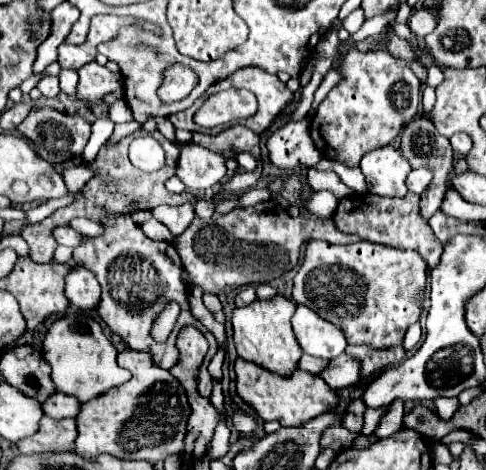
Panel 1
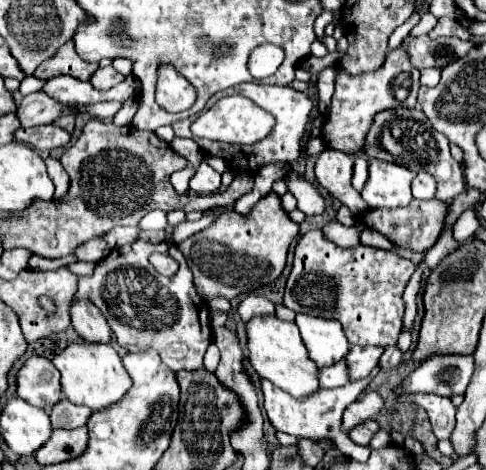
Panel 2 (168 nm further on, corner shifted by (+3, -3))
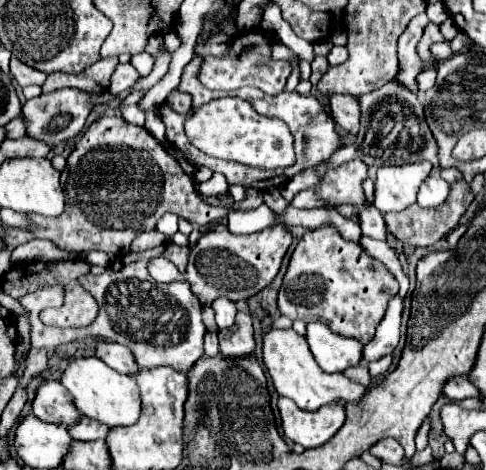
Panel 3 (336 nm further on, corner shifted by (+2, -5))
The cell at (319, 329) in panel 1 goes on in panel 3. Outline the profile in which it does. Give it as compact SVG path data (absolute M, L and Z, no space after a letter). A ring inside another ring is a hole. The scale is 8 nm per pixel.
M308 323L306 339L316 363L326 373L342 373L362 361L364 345L356 339L334 335L324 323Z

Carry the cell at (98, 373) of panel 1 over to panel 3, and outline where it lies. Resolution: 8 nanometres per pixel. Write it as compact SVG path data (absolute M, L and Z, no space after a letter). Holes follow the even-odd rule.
M82 357L72 361L62 375L62 385L70 391L70 395L74 397L74 405L82 415L108 427L134 425L140 417L140 391L134 377L114 371L98 357Z

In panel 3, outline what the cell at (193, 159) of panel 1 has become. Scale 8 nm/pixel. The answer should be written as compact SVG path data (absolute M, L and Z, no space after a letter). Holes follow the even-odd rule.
M214 173L208 181L200 183L200 193L206 195L206 197L214 197L214 195L220 195L228 189L228 183L226 183L226 177L220 175L220 173Z

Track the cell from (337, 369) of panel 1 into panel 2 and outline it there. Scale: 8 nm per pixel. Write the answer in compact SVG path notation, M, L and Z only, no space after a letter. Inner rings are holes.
M367 347L367 349L355 349L349 351L345 357L349 381L359 381L369 377L369 373L375 369L383 349L381 347Z

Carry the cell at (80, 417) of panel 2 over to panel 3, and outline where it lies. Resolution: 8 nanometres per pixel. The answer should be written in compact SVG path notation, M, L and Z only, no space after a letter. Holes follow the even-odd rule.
M82 417L82 421L74 427L68 427L68 431L76 441L96 441L96 439L106 439L110 427L104 427L98 421Z

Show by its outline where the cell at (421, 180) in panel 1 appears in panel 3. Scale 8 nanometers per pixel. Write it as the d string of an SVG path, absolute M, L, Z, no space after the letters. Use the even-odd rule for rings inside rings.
M430 175L418 191L418 205L430 207L430 209L438 207L448 199L448 193L450 193L450 185L444 179Z

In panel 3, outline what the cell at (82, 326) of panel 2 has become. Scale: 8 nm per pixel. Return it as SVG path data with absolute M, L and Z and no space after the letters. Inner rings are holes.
M100 343L96 349L96 357L102 359L112 369L116 369L118 373L136 375L140 371L132 351L128 351L128 347L122 347L120 343Z

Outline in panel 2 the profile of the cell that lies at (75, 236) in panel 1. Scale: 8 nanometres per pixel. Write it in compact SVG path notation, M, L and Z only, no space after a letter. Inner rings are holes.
M91 239L91 241L87 241L85 245L79 245L77 251L73 251L73 255L77 257L77 261L97 263L97 261L103 259L109 251L111 251L111 247L109 247L103 239Z

